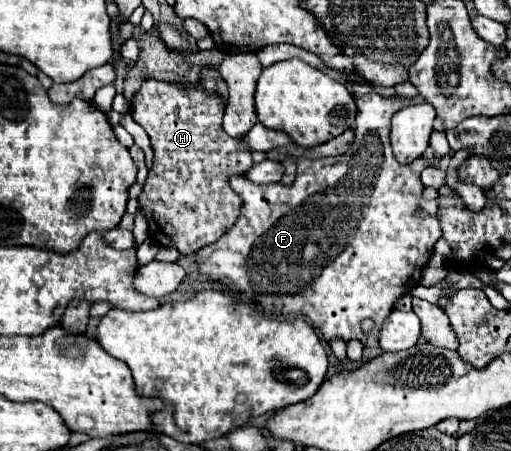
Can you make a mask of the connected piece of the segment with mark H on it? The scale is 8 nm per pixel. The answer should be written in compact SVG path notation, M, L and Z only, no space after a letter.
M146 79L132 99L132 117L146 129L154 149L154 167L148 173L142 195L138 197L144 217L156 219L158 225L164 227L164 233L152 233L150 237L164 247L176 247L182 255L196 253L200 247L218 241L218 237L222 237L226 229L234 225L242 205L242 199L230 189L228 179L232 175L244 175L252 165L250 149L240 147L242 139L226 137L222 129L224 101L220 97L202 93L202 87L172 89L162 81Z

